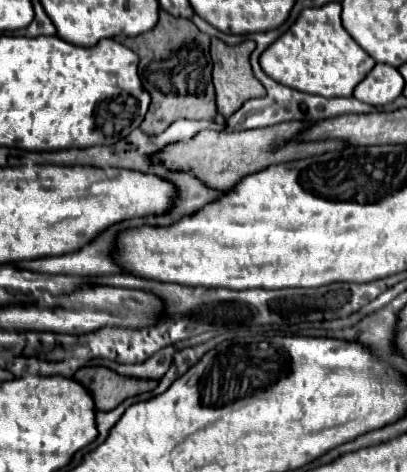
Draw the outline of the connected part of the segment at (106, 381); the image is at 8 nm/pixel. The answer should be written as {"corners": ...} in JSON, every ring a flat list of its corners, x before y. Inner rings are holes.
{"corners":[[85,366,85,368,79,368,73,378,77,382,83,382,87,386,89,394,93,396,95,410,99,410,99,412,113,410,125,398,143,394,143,392,151,392,157,386,155,380,125,378,125,376,115,374,109,368,101,368,101,366]]}

